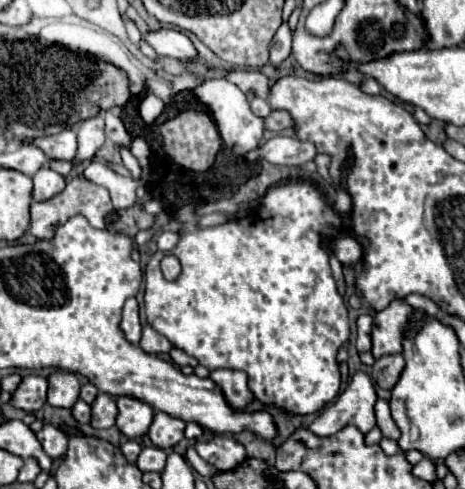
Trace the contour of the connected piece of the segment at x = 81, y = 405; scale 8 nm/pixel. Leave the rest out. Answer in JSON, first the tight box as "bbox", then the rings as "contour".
{"bbox":[71,399,91,425],"contour":[[[79,399],[71,411],[73,411],[73,417],[77,419],[79,425],[85,425],[91,421],[91,407],[83,399]]]}

